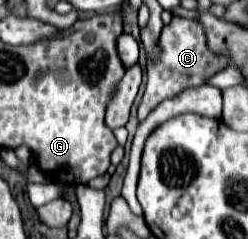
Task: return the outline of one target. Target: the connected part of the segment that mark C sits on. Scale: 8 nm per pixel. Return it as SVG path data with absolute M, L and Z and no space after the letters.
M174 16L172 22L164 26L162 36L160 36L160 48L162 48L160 58L156 62L148 60L148 82L146 82L146 92L138 108L138 120L144 120L144 116L148 116L152 108L156 108L156 104L180 94L184 88L206 84L212 72L218 72L220 68L228 64L224 56L212 54L208 50L202 26L196 20L188 20L188 18Z

